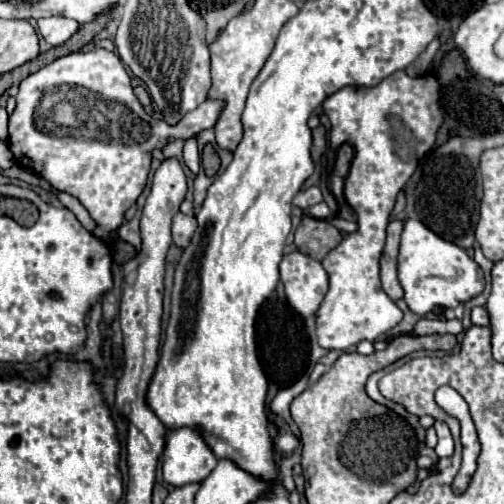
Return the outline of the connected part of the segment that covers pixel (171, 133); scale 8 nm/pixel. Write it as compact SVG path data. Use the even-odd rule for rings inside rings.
M91 50L73 52L57 58L53 64L27 76L19 84L17 106L9 120L7 146L19 166L25 166L43 176L51 186L67 192L89 210L91 218L99 224L95 236L111 242L111 232L119 228L125 212L135 204L147 184L149 160L153 148L163 148L177 138L191 138L207 128L213 128L225 108L223 100L207 98L195 110L185 114L177 126L169 126L163 120L153 120L133 94L131 78L115 52ZM59 86L71 86L71 90L85 90L95 94L87 106L79 100L71 100L67 116L47 112L45 96L51 96ZM103 102L111 102L105 104ZM87 108L87 110L83 110ZM121 116L121 124L113 124L109 118Z

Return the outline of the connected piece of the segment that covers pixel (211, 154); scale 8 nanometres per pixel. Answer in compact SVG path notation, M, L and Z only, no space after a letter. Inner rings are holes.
M207 144L207 146L203 148L201 160L203 160L205 174L207 174L207 176L215 176L217 170L219 170L219 166L221 166L221 158L219 158L219 154L215 152L215 148L213 148L211 144Z

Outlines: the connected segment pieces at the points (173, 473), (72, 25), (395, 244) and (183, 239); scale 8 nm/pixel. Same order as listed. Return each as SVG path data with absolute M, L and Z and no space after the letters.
M169 430L163 452L163 480L171 486L201 484L217 466L215 454L195 430Z
M41 18L39 20L39 32L51 46L65 44L79 28L81 24L69 18Z
M399 220L389 222L386 243L381 256L381 288L393 302L403 298L401 284L397 282L397 250L399 250L401 230L403 230L403 222Z
M177 214L173 218L173 242L181 248L185 248L189 244L189 238L193 236L193 230L197 228L197 220L193 216L185 216L185 214Z

